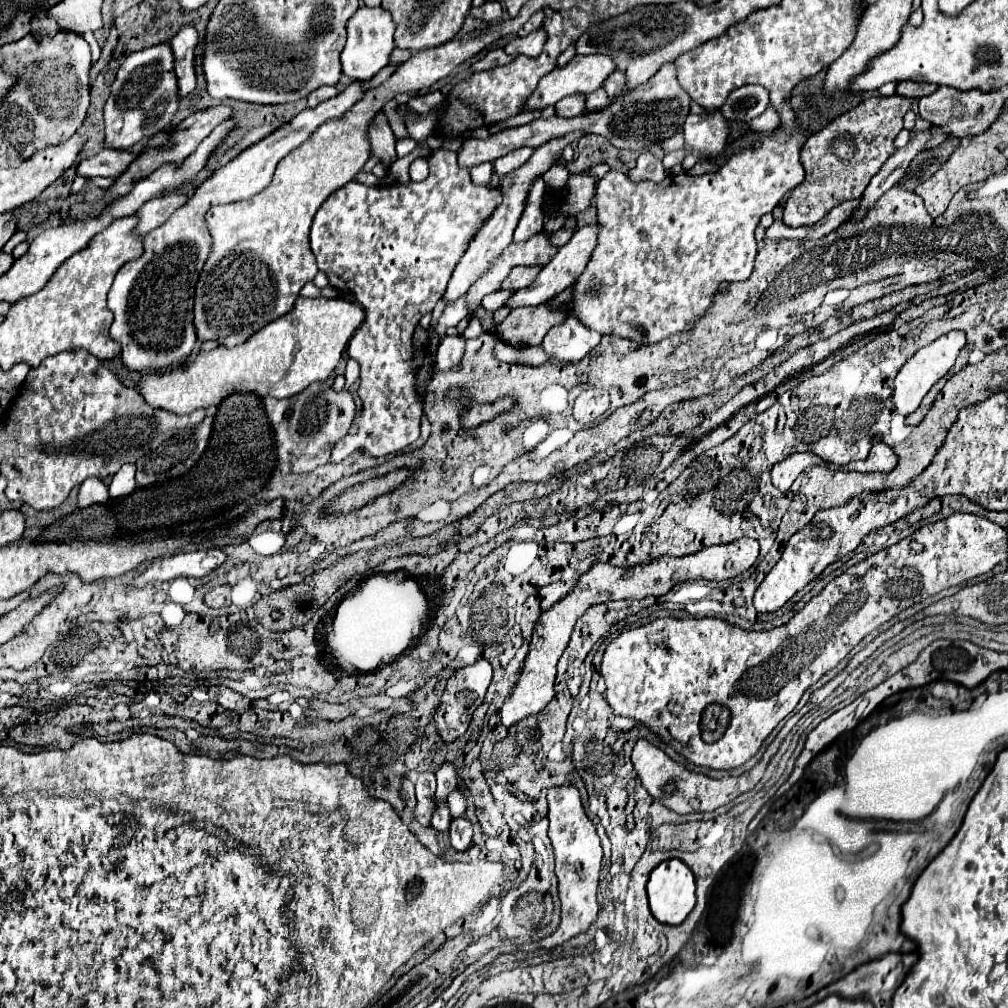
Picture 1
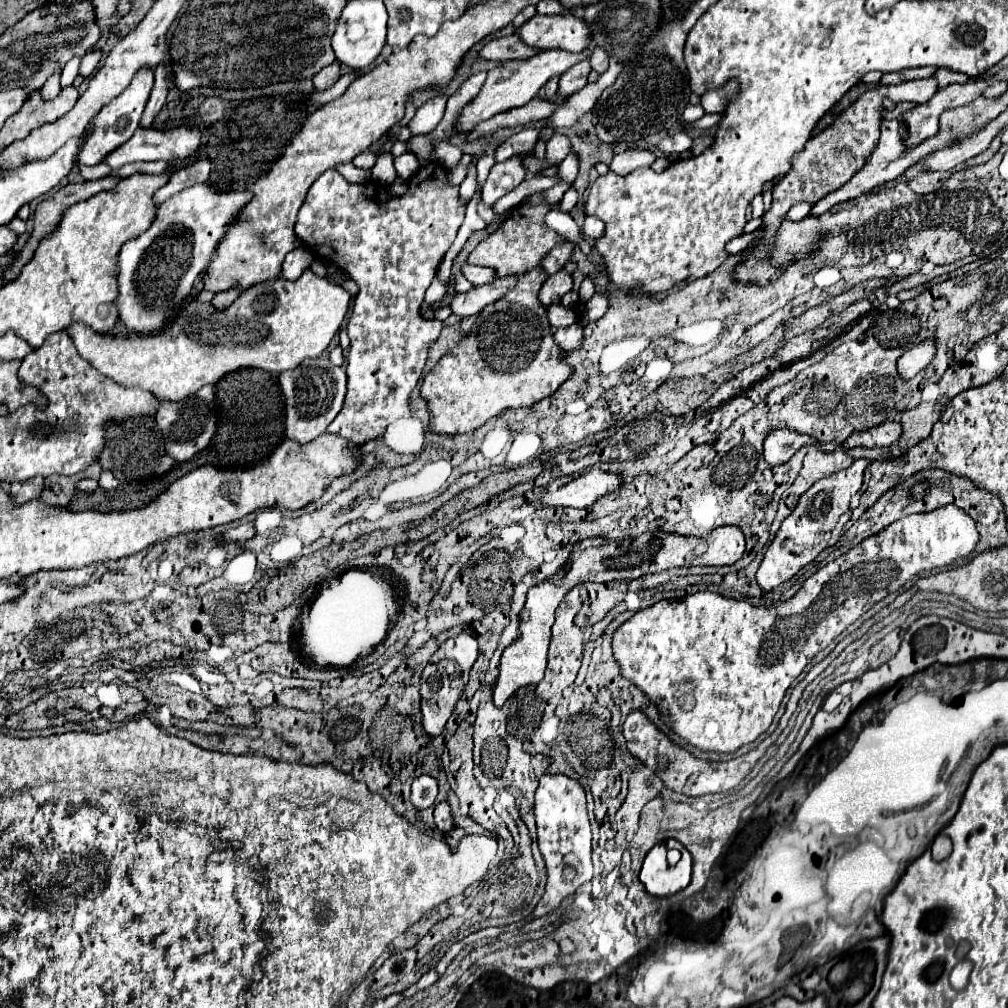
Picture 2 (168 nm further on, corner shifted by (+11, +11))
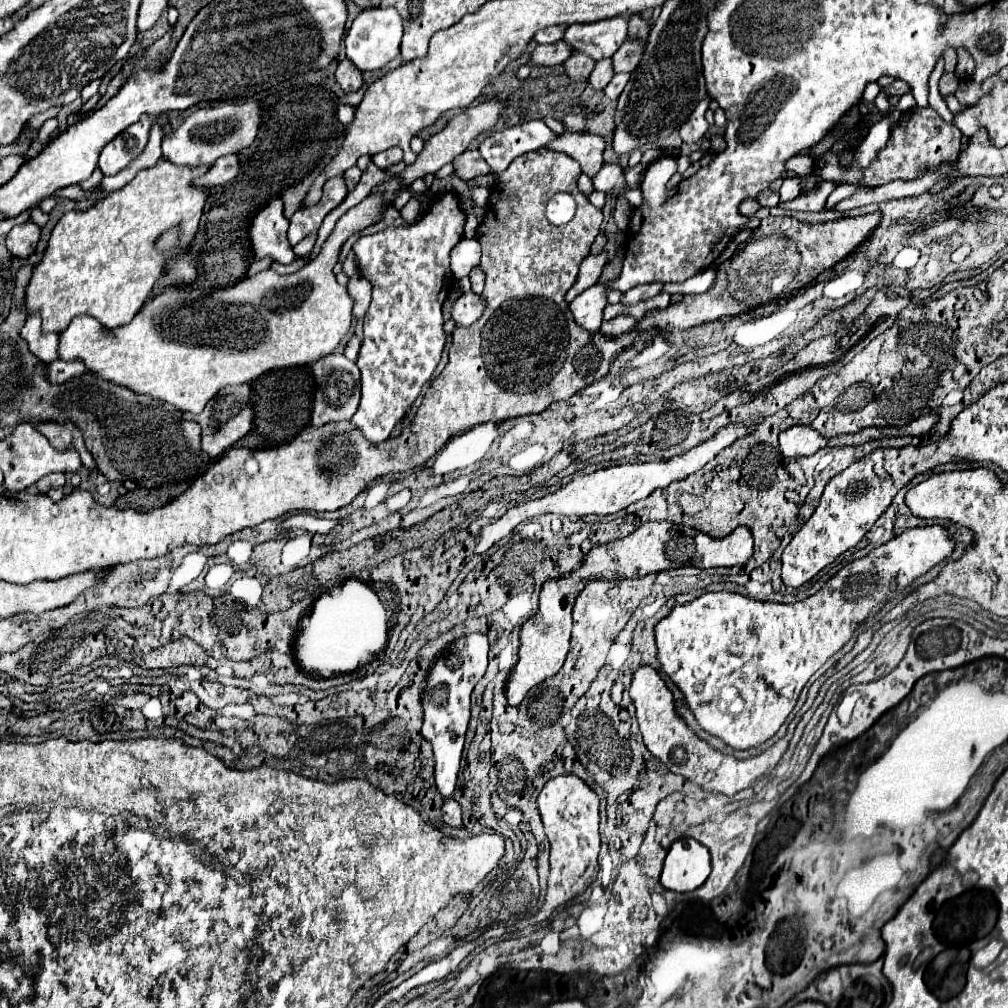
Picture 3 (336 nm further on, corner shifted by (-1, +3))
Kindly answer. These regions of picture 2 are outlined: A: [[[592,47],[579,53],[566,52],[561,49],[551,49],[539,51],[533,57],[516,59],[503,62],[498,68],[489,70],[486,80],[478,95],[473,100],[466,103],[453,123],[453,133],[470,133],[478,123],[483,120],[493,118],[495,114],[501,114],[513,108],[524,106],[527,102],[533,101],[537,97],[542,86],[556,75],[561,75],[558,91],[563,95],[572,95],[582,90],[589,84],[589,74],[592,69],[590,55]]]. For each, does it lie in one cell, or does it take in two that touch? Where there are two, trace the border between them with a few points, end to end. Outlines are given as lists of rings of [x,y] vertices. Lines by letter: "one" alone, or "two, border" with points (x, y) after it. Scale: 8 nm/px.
A: two, border (588, 59), (585, 58), (578, 61), (560, 74)

